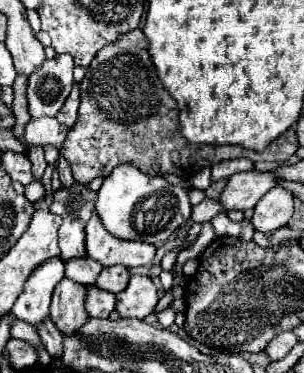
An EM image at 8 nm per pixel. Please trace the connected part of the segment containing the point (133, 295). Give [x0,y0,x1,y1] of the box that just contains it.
[115,276,159,320]

